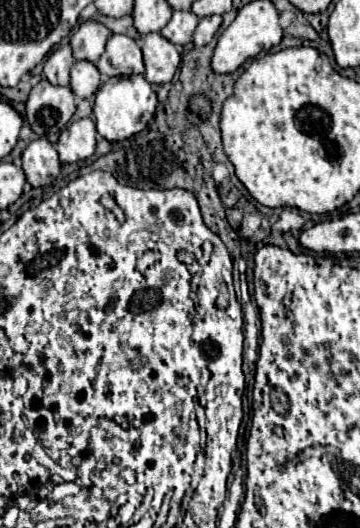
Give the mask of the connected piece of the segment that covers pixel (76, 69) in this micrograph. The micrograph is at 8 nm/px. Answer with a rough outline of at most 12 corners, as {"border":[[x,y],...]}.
{"border":[[76,61],[70,73],[74,95],[92,97],[102,75],[90,61]]}

